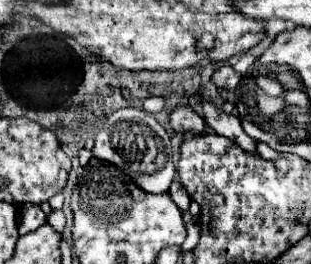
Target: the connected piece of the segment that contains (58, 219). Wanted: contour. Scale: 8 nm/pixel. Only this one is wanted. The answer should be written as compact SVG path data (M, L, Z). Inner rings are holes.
M52 210L47 215L47 222L59 233L62 234L66 224L66 218L62 210Z

